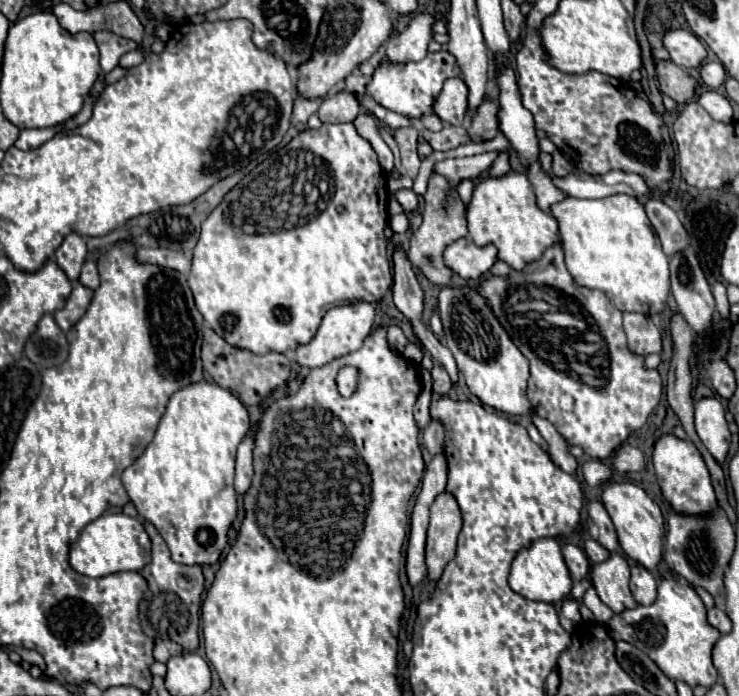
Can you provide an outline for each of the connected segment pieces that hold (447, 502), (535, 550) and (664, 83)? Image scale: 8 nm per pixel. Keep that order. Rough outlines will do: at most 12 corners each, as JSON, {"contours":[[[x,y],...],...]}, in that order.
{"contours":[[[442,492],[430,506],[426,576],[442,578],[456,554],[462,516]],[[538,538],[512,560],[508,584],[530,600],[572,590],[560,544]],[[658,60],[660,92],[686,104],[696,92],[684,68]]]}

